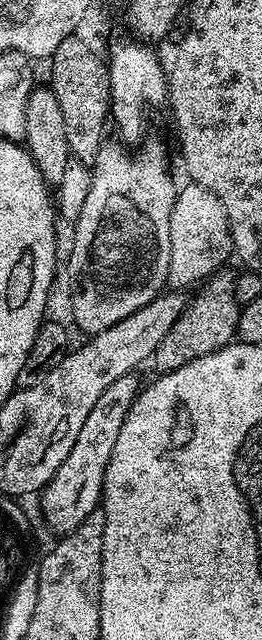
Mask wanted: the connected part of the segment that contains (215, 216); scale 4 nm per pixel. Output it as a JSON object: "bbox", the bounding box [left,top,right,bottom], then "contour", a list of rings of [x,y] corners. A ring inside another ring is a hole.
{"bbox":[168,182,233,290],"contour":[[[188,182],[177,191],[174,210],[170,214],[170,266],[168,267],[168,284],[176,290],[188,290],[191,284],[199,285],[208,279],[221,266],[227,265],[228,255],[233,255],[232,235],[222,202],[210,190]]]}

